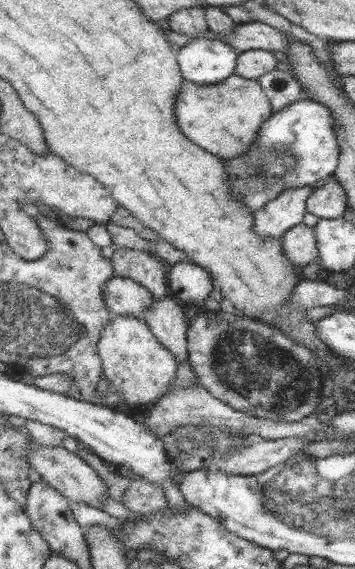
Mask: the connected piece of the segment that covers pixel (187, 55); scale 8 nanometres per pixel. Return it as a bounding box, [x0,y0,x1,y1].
[178,37,239,85]

